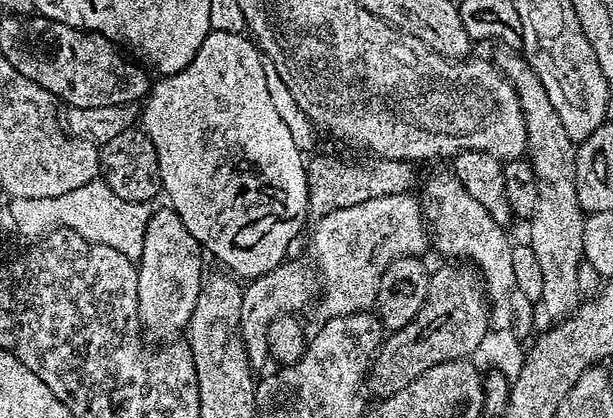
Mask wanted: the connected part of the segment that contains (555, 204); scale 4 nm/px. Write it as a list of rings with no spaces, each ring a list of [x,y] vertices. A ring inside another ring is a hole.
[[[500,51],[500,54],[494,57],[494,63],[504,73],[504,78],[516,88],[518,103],[526,119],[526,157],[538,183],[538,203],[527,222],[527,240],[542,270],[542,295],[539,304],[544,305],[545,311],[552,319],[563,319],[574,313],[582,304],[578,269],[584,261],[582,235],[586,214],[578,203],[576,190],[578,145],[570,139],[570,135],[566,135],[566,127],[562,127],[562,119],[558,119],[558,111],[554,111],[554,103],[550,103],[550,95],[546,95],[542,79],[538,79],[536,72],[528,66],[527,60],[519,52]]]

